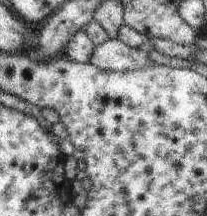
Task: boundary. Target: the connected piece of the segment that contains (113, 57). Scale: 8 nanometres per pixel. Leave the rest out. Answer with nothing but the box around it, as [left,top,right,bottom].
[88,38,155,72]

